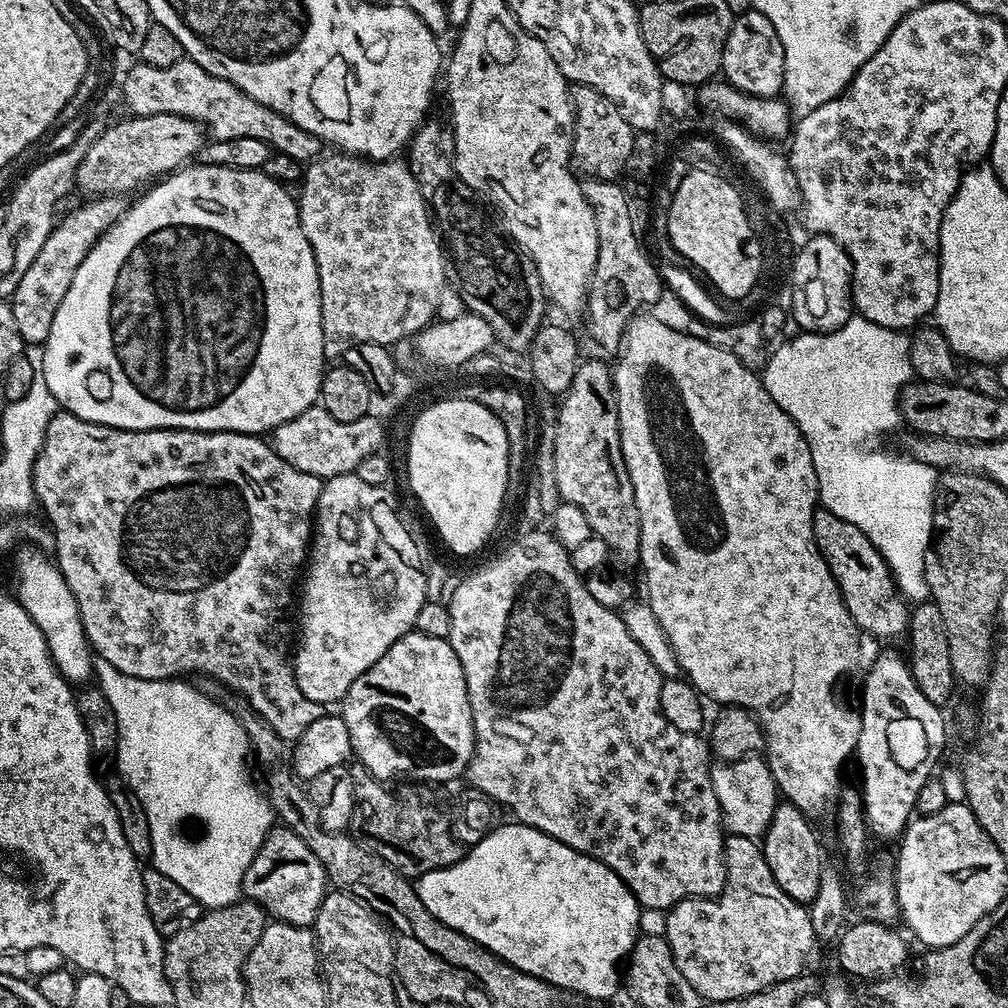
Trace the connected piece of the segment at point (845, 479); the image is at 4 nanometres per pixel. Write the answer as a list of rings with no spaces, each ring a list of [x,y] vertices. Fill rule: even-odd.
[[[853,314],[833,332],[800,332],[796,335],[771,351],[762,370],[765,390],[799,426],[809,444],[821,505],[866,534],[868,542],[887,562],[896,587],[905,599],[925,601],[929,597],[925,582],[925,554],[931,547],[937,469],[904,454],[895,456],[892,452],[875,452],[868,448],[868,440],[901,427],[900,393],[914,380],[909,333],[876,325],[862,315]]]

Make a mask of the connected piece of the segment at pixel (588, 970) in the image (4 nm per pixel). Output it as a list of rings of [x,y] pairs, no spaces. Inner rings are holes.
[[[501,823],[499,828],[486,834],[486,838],[471,845],[454,866],[430,870],[426,874],[415,877],[414,887],[422,906],[426,906],[426,910],[430,910],[430,914],[434,914],[434,918],[438,918],[438,922],[458,930],[466,938],[478,942],[486,950],[493,952],[497,958],[514,965],[518,970],[522,970],[534,978],[542,978],[557,990],[565,988],[568,992],[577,992],[578,995],[589,996],[592,1000],[610,999],[619,988],[621,991],[622,969],[625,967],[629,952],[635,946],[642,932],[640,929],[642,909],[636,900],[636,895],[622,882],[622,878],[618,878],[618,874],[614,874],[614,870],[610,870],[610,866],[606,866],[602,861],[550,838],[550,834],[532,828],[529,824],[511,823]]]

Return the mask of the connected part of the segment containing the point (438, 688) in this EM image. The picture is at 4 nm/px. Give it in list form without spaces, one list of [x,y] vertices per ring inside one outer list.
[[[415,630],[398,638],[398,642],[394,642],[394,646],[366,670],[354,686],[350,686],[342,707],[355,759],[368,767],[377,780],[392,782],[388,780],[395,776],[416,775],[432,784],[444,784],[459,776],[461,779],[467,773],[468,763],[476,752],[476,731],[462,662],[458,662],[458,654],[454,654],[447,640],[430,638],[430,634]]]

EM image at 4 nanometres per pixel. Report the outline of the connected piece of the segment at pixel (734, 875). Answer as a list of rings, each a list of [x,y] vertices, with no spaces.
[[[729,835],[724,841],[724,863],[728,879],[724,890],[714,902],[685,902],[667,909],[663,935],[674,954],[678,970],[682,970],[686,982],[698,990],[705,1001],[733,1000],[766,990],[786,978],[794,978],[805,971],[804,963],[812,952],[814,941],[808,937],[811,930],[809,909],[797,903],[782,890],[771,873],[759,843],[745,836]]]

